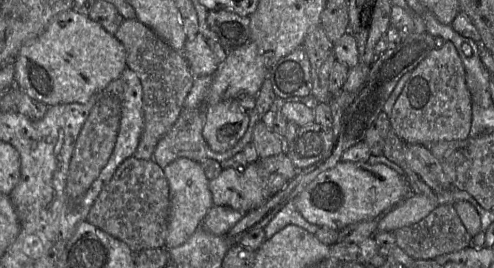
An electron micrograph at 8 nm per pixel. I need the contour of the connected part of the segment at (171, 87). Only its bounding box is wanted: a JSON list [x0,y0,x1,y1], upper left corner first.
[114,18,195,160]

